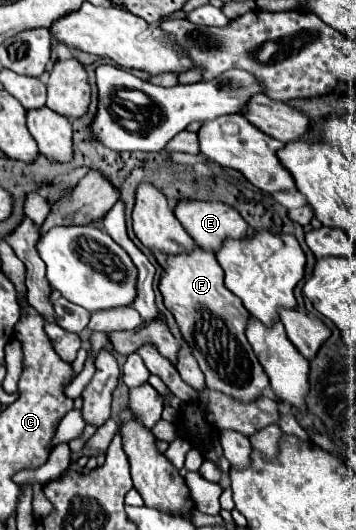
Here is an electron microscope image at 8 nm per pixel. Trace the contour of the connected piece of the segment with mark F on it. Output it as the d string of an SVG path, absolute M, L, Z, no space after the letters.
M197 249L197 253L169 257L165 275L159 281L159 291L165 307L173 313L183 339L191 347L193 357L205 375L205 385L241 403L257 401L263 395L263 389L269 387L269 377L245 337L251 315L241 305L237 295L225 289L223 273L215 261L215 255Z

